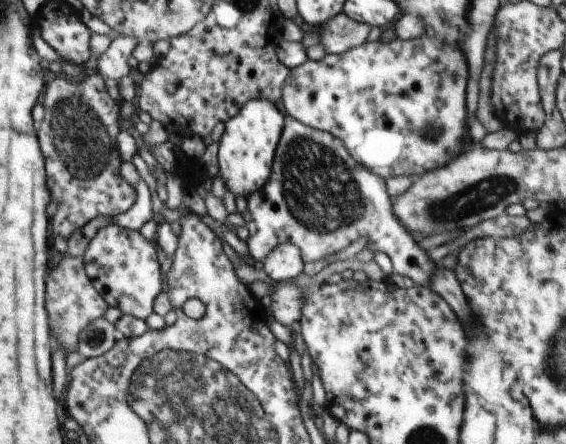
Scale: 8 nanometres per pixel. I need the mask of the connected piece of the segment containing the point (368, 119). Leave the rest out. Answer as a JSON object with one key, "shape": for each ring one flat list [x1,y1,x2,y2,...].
{"shape":[[423,34,421,37,410,40,399,38,385,43,382,40,374,42,366,41,360,46,340,54,327,54,321,60,307,60,299,67,290,70,289,77,282,87,282,99,280,108,285,116,291,116,307,127,312,127,324,132,329,132,339,138,345,144,347,151,363,167,371,170,371,173,382,177,384,180,394,177,411,176,416,178,424,173,442,168,454,160,459,154,471,149,473,145,470,135,468,136,468,107,466,104,466,89,470,79,470,69,466,55,462,52,460,44,451,44,442,39]]}

